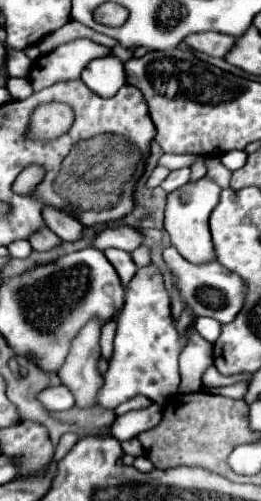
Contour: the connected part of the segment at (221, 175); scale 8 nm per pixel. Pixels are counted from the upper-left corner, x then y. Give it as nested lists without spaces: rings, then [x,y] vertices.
[[[210,158],[210,160],[208,160],[208,176],[210,176],[220,188],[226,188],[226,186],[230,184],[232,172],[220,162],[220,158]]]

